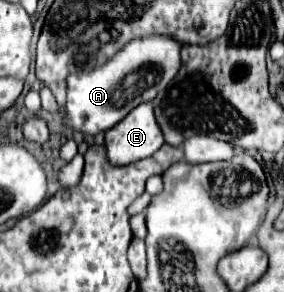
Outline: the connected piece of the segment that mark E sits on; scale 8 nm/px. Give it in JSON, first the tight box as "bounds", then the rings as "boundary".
{"bounds":[104,104,164,166],"boundary":[[[140,104],[122,122],[104,134],[106,160],[112,166],[126,166],[144,158],[150,158],[164,138],[152,116],[152,104]]]}

